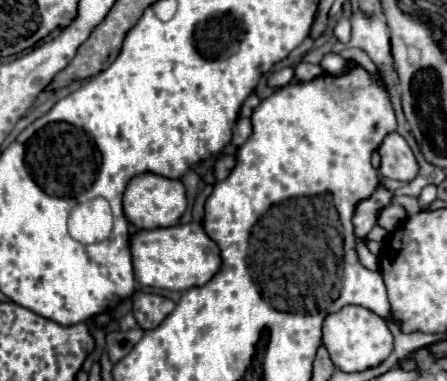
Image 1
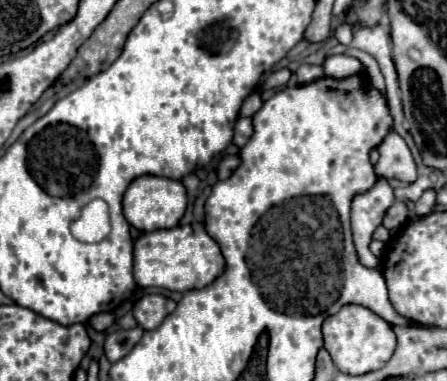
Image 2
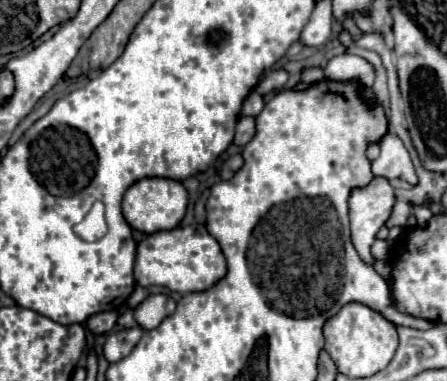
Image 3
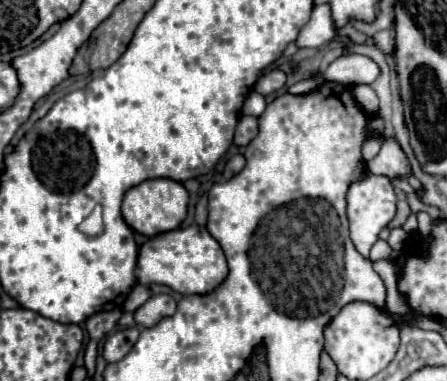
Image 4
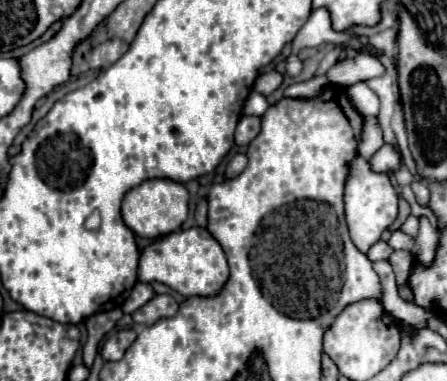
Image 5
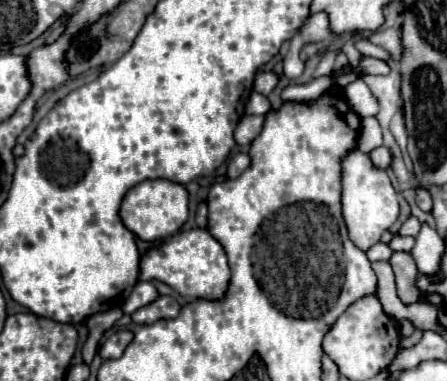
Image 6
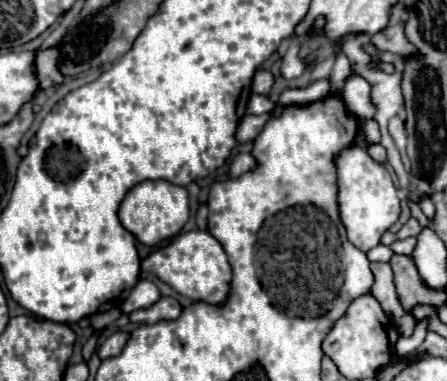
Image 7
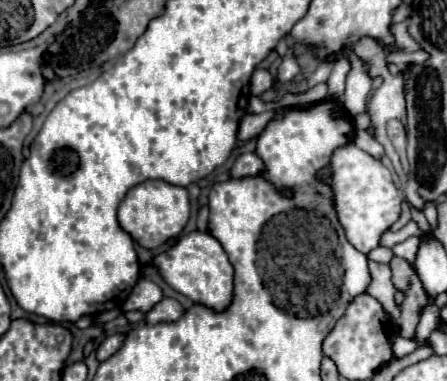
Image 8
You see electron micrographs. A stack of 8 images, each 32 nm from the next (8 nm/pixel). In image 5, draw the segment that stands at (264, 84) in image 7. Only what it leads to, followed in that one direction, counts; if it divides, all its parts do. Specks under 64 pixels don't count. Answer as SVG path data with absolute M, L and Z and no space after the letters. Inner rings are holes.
M272 70L272 72L266 72L266 74L260 74L256 84L254 84L254 90L268 96L272 94L276 88L280 88L284 82L284 74L280 74L278 70Z

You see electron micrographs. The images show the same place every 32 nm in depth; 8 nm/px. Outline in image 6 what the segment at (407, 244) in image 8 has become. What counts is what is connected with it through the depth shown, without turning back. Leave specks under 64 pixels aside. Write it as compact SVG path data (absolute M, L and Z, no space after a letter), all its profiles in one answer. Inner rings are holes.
M394 234L392 240L390 240L389 246L392 250L406 250L410 252L412 246L415 244L415 238L413 237L399 237L399 234Z

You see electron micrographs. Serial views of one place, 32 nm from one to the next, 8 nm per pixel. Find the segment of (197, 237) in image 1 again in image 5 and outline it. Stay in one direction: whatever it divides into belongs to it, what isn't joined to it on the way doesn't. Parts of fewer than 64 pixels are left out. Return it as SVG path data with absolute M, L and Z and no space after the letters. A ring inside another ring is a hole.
M192 226L166 234L144 246L138 264L138 282L162 282L182 296L212 296L228 280L228 264L222 246L206 228Z

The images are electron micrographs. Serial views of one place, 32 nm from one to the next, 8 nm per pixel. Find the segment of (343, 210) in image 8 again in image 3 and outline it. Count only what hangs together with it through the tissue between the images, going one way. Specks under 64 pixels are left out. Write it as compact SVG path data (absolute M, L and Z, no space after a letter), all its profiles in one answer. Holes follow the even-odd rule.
M376 176L368 188L356 188L350 196L350 228L352 242L360 258L374 266L376 258L370 252L372 242L376 240L376 232L388 220L394 206L394 190L386 178Z

